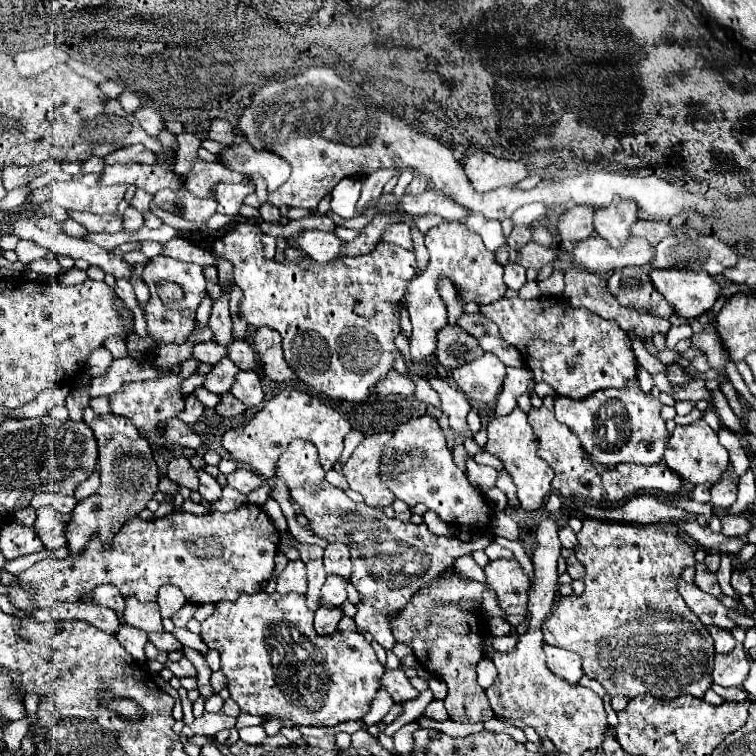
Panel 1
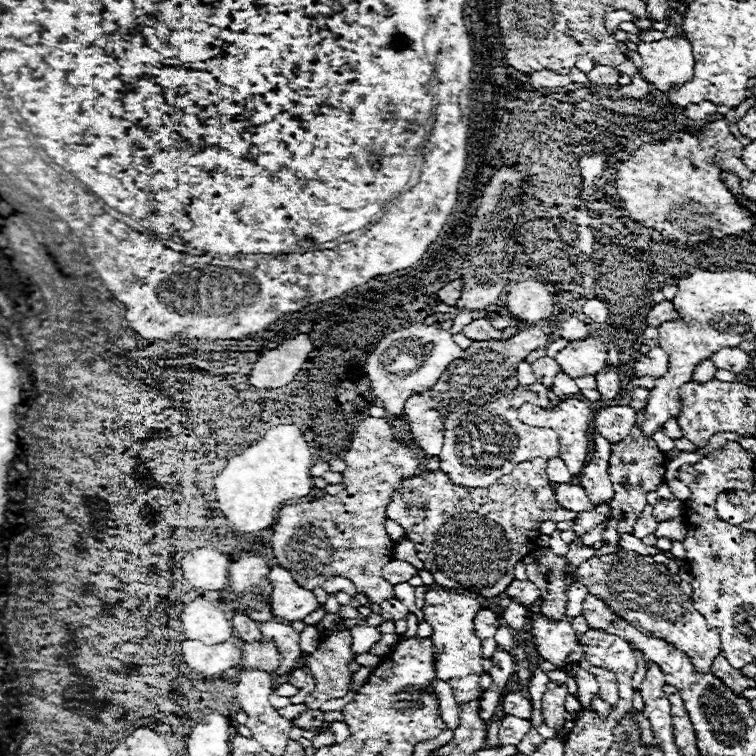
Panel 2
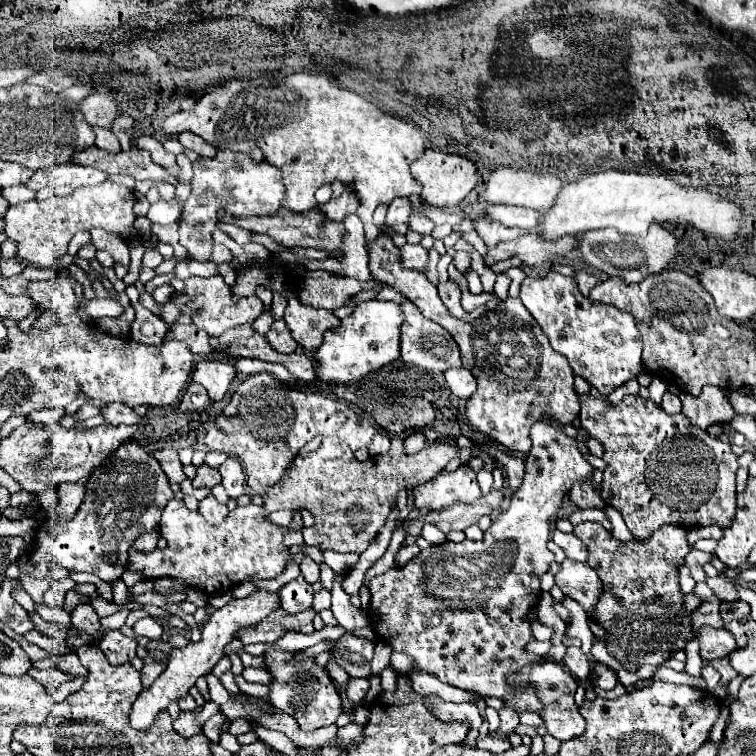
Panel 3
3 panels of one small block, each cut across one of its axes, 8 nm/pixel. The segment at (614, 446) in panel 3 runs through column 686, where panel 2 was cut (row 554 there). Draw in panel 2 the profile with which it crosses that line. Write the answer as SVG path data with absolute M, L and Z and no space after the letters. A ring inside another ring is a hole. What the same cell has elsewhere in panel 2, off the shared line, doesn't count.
M534 458L530 462L520 462L510 474L502 476L488 488L452 486L448 482L448 476L440 470L408 478L404 486L400 486L392 494L392 502L386 508L386 516L390 520L396 520L404 528L406 536L416 544L418 556L424 562L424 568L432 572L436 584L444 588L462 588L492 598L500 596L514 580L514 566L516 562L526 558L536 546L538 528L542 522L574 520L578 514L564 510L556 502L554 490L548 482L546 462L542 458Z

